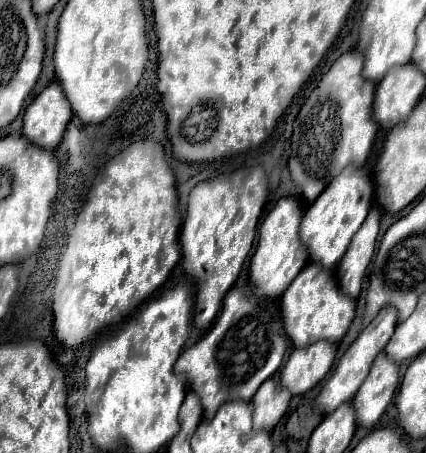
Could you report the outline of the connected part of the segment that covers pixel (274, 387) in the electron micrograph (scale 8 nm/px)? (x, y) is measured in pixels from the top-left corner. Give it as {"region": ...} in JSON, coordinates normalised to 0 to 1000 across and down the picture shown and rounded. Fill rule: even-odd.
{"region":[[[650,832],[627,837],[617,854],[594,872],[594,938],[599,947],[636,951],[655,925],[669,916],[683,885],[683,863],[674,863]]]}

